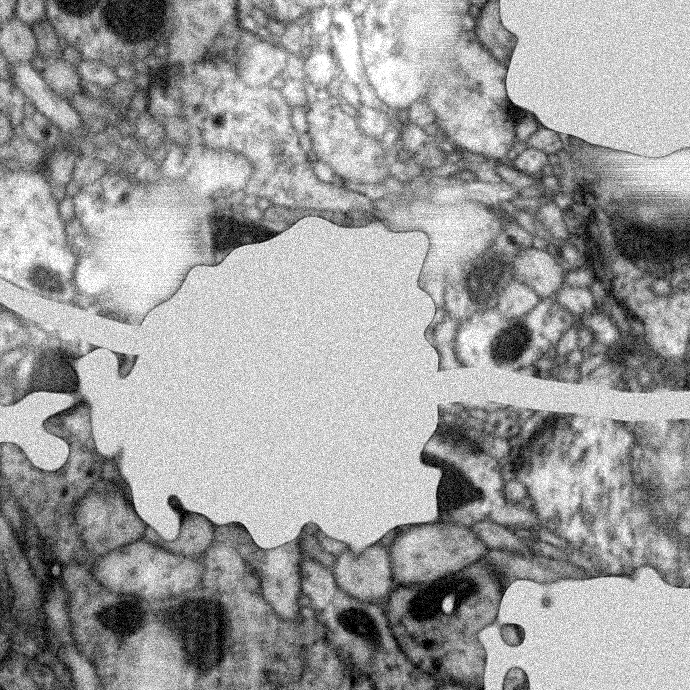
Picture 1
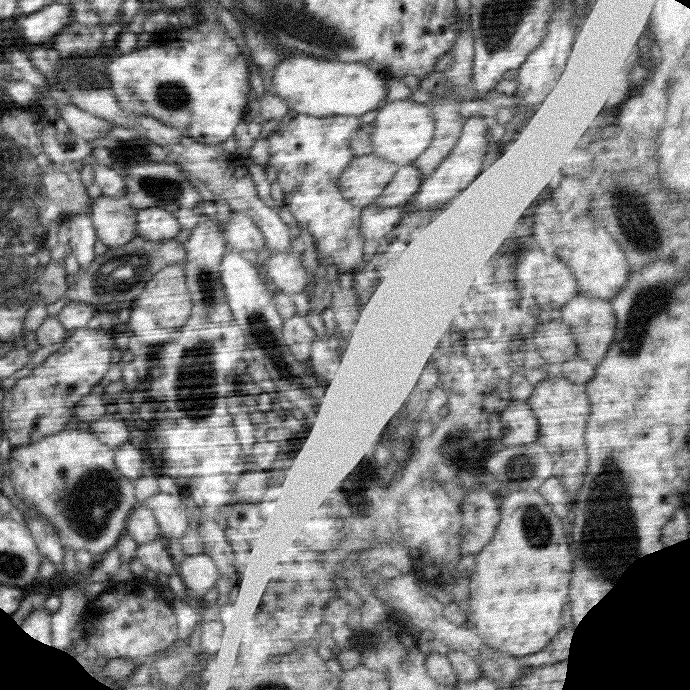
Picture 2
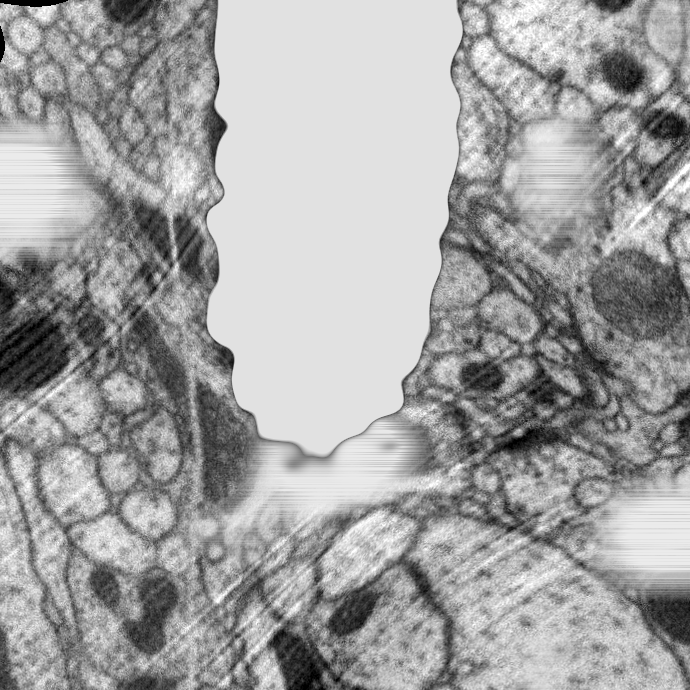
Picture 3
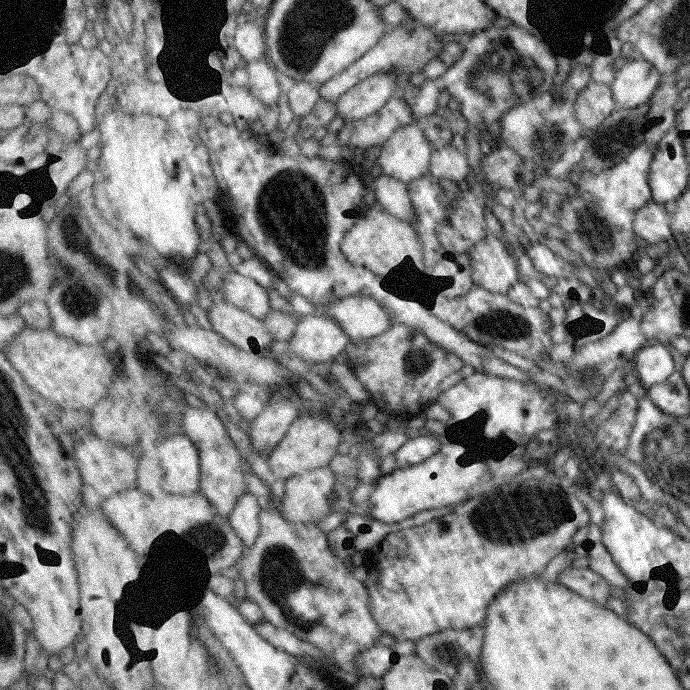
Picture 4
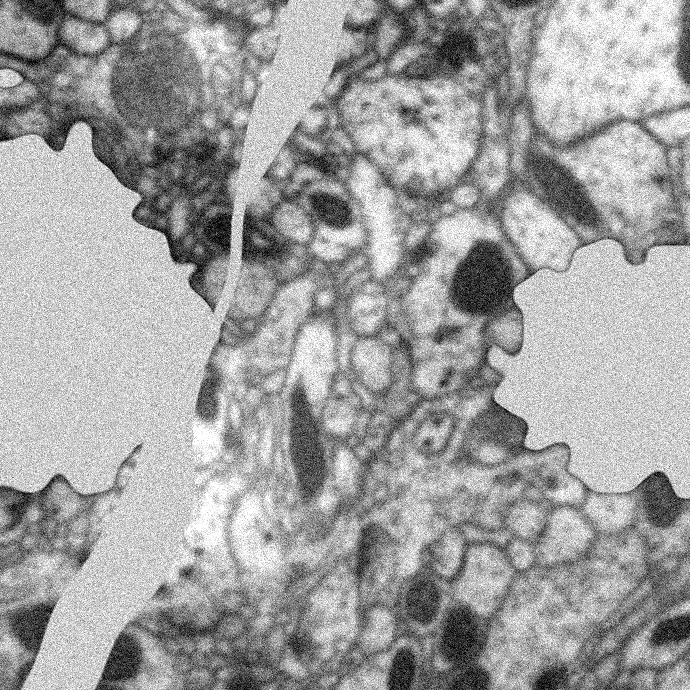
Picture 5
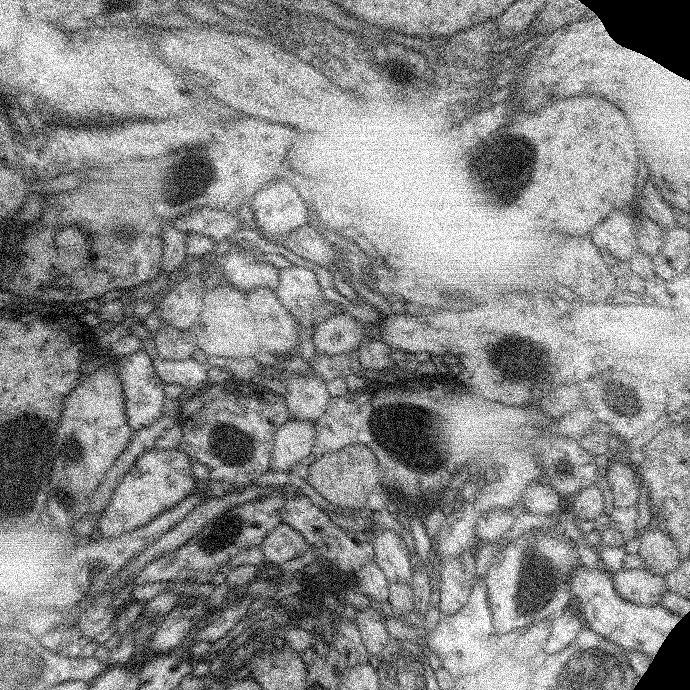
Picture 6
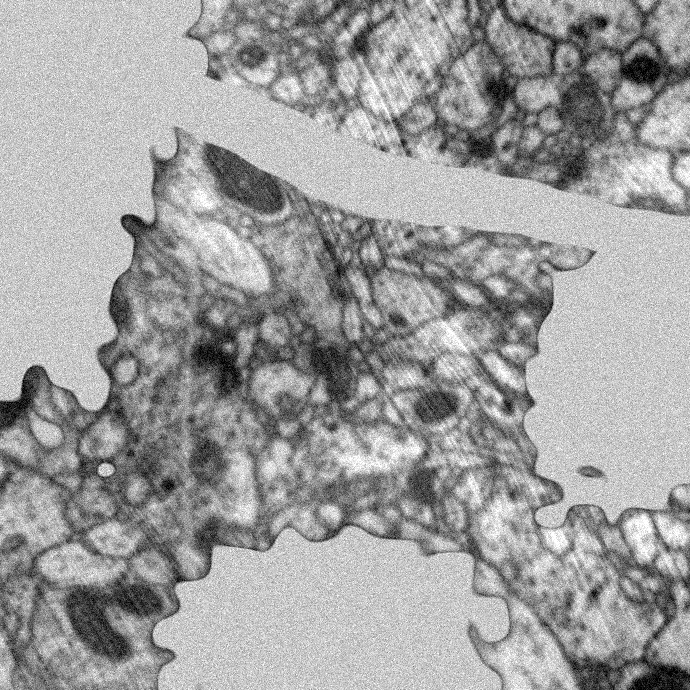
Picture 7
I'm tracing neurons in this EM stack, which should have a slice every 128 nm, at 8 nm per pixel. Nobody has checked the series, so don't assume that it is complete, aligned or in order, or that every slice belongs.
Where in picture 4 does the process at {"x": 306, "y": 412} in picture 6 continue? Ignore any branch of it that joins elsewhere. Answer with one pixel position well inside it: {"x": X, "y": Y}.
{"x": 319, "y": 340}

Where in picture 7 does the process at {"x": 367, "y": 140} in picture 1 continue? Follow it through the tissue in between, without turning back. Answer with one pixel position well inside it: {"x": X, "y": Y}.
{"x": 327, "y": 118}

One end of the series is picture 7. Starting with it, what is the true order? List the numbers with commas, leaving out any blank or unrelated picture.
7, 3, 1, 5, 2, 4, 6

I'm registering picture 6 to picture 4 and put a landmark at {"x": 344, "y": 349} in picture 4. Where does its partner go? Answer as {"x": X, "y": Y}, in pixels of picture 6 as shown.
{"x": 286, "y": 396}

